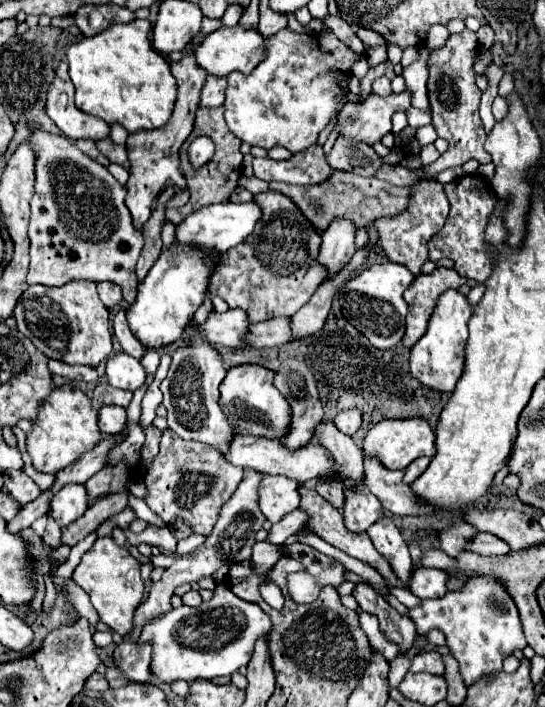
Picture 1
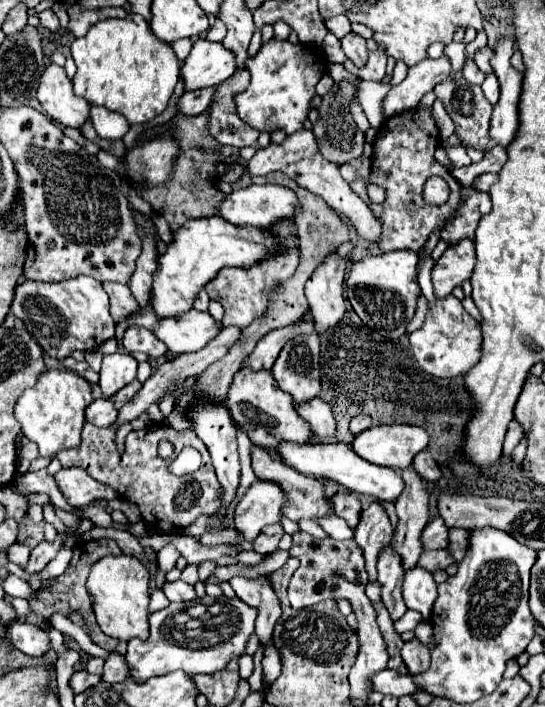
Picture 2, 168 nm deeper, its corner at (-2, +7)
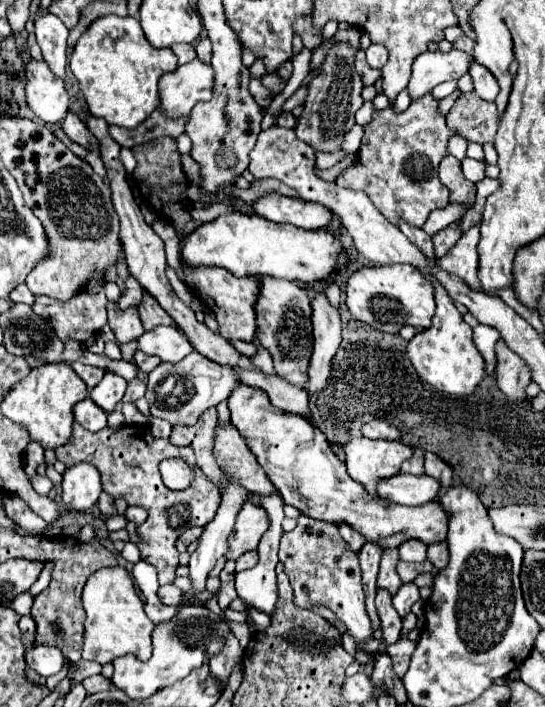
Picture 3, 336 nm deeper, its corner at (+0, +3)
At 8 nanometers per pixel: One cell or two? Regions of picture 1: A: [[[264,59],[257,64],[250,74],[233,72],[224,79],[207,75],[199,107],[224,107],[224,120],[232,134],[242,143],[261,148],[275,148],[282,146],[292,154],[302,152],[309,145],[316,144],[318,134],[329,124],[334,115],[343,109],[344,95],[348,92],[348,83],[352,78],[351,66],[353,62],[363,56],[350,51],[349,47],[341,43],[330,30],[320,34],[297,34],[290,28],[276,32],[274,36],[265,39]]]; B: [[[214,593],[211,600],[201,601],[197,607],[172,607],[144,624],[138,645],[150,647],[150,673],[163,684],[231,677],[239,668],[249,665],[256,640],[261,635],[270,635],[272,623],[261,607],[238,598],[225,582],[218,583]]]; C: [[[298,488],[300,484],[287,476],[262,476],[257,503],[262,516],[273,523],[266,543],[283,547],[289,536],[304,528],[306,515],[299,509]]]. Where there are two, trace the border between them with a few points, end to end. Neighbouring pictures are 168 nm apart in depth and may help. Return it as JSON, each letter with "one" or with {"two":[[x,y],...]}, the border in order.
{"A":{"two":[[225,78],[225,92],[223,106]]},"B":"one","C":{"two":[[298,508],[290,511],[273,524]]}}

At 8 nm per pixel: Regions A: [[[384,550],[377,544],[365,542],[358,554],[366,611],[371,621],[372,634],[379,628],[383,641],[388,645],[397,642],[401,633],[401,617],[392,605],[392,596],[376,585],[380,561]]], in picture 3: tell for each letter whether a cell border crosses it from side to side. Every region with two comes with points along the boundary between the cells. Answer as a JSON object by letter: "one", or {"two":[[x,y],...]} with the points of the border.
{"A":{"two":[[378,589],[375,594],[374,605],[380,627]]}}

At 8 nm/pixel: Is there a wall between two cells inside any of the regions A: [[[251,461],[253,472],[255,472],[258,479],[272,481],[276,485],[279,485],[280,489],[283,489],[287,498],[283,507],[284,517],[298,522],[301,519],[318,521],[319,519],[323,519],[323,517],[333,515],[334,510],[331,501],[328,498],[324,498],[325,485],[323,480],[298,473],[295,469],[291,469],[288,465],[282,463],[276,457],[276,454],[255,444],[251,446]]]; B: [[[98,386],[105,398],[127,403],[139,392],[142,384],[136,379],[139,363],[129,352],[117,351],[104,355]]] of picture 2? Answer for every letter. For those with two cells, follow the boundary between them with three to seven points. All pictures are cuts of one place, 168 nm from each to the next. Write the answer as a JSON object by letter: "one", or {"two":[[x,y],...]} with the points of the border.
{"A":"one","B":{"two":[[135,379],[122,386],[109,397]]}}

